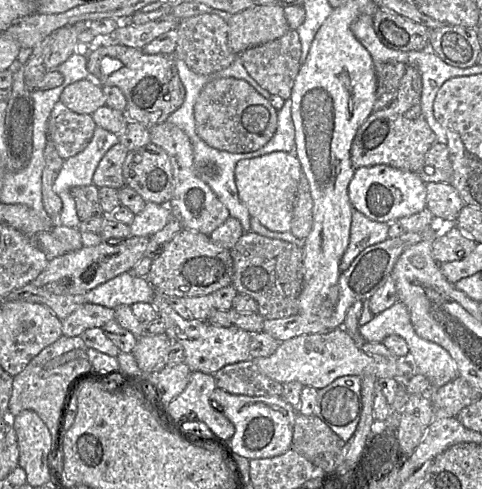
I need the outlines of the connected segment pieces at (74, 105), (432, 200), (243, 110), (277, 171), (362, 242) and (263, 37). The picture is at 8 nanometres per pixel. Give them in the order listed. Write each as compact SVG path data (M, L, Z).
M90 77L66 86L60 95L60 101L76 113L90 115L106 105L102 87Z
M451 183L426 184L427 207L434 217L444 221L456 222L456 219L466 205L457 189Z
M219 78L201 90L194 105L194 120L198 136L209 146L230 153L248 153L260 149L273 137L278 111L245 80Z
M283 151L244 159L238 161L235 166L235 183L239 199L248 208L251 217L275 232L289 232L291 229L294 202L302 175L297 156Z
M356 209L352 211L350 241L340 262L340 271L347 270L355 258L367 247L389 238L390 224L369 219Z
M261 5L233 14L228 24L228 46L240 55L248 48L282 37L290 30L284 8Z

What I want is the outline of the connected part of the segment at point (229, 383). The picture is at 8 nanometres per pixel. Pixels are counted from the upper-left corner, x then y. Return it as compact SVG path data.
M255 362L229 364L214 374L216 387L236 395L282 396L283 384L260 372Z

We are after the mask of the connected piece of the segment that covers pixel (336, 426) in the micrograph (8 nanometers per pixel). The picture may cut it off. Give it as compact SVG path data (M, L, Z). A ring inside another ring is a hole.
M346 375L317 391L313 415L320 418L344 442L354 434L362 411L362 378Z

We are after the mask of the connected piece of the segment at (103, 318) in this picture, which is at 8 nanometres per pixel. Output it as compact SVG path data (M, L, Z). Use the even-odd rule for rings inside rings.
M85 303L61 321L62 334L68 337L79 336L87 329L102 328L114 319L114 309Z

